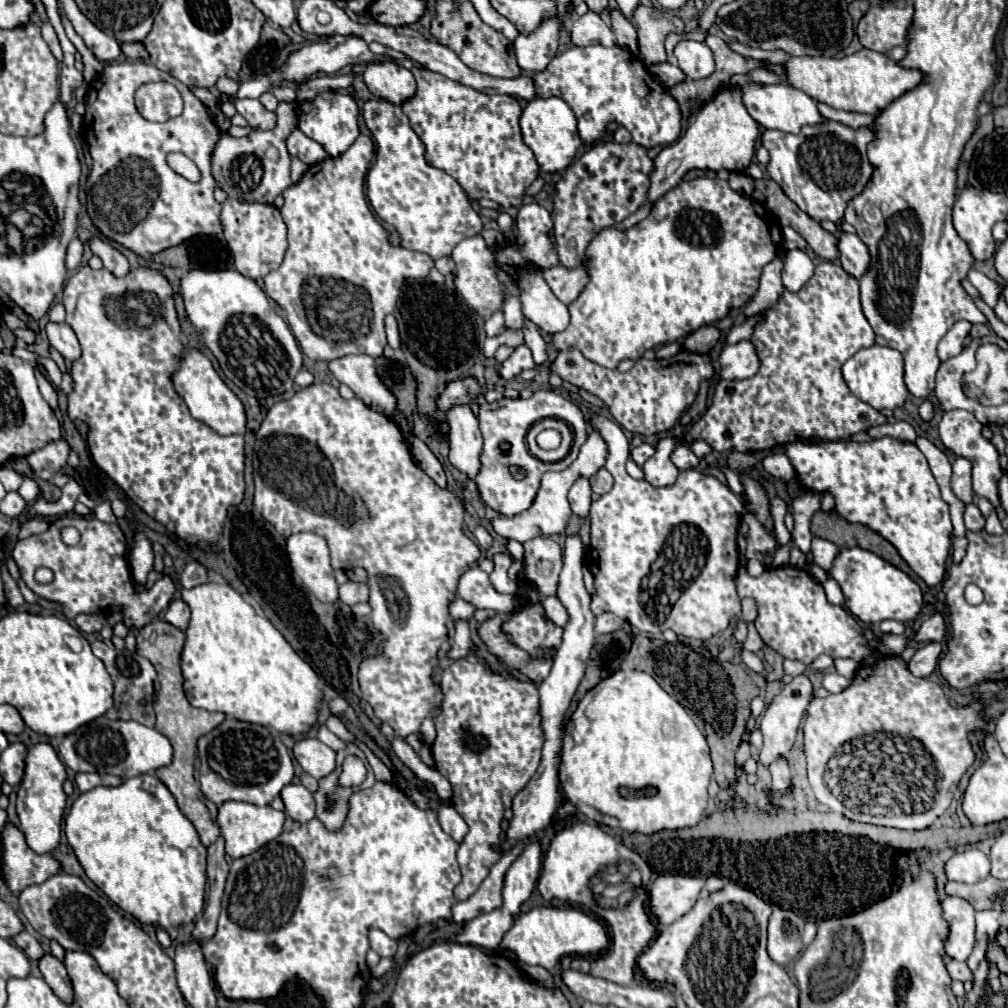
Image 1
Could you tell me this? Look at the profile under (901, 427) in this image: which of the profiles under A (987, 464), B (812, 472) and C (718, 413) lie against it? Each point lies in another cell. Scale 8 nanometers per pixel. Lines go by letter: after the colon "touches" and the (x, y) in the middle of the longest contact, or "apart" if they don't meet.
A: apart
B: touches (895, 438)
C: touches (878, 424)

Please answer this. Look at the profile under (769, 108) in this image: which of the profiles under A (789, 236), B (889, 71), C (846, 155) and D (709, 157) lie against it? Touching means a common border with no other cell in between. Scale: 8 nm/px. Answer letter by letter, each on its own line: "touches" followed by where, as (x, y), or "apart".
A: apart
B: touches (803, 92)
C: touches (793, 133)
D: touches (748, 111)

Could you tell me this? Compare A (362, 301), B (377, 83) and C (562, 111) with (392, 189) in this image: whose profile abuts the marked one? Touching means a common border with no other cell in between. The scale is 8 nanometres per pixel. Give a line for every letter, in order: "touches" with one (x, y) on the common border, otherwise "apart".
A: touches (364, 185)
B: touches (387, 100)
C: apart

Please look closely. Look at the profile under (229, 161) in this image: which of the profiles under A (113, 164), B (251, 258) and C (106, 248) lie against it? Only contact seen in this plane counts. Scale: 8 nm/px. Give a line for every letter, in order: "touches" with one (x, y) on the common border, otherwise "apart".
A: touches (211, 160)
B: touches (249, 202)
C: apart

